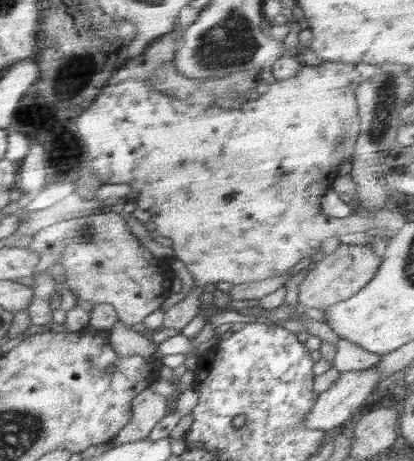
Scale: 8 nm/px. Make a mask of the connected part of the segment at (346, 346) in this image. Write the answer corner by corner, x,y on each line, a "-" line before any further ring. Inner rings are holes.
340,338
335,347
337,348
337,355
333,359
333,366
341,372
371,369
373,365
377,365
381,361
381,356
378,353
368,352
363,347
347,341
347,339

